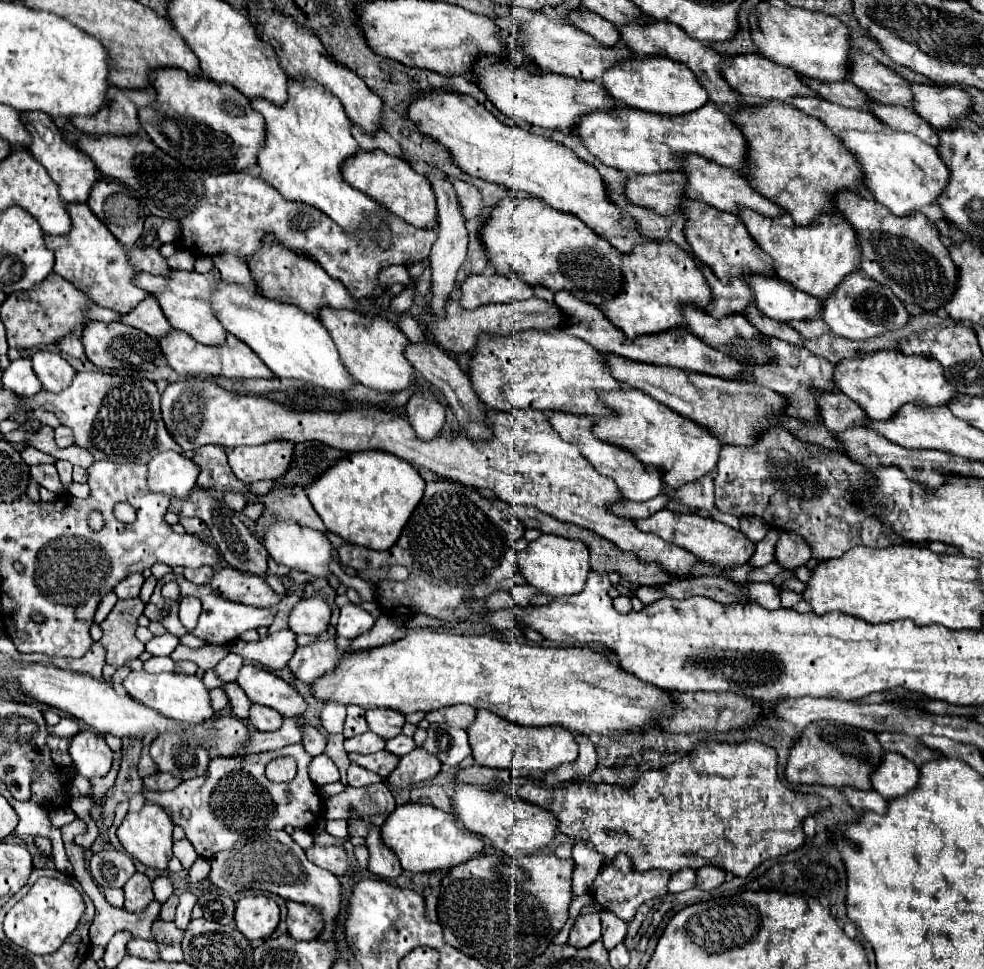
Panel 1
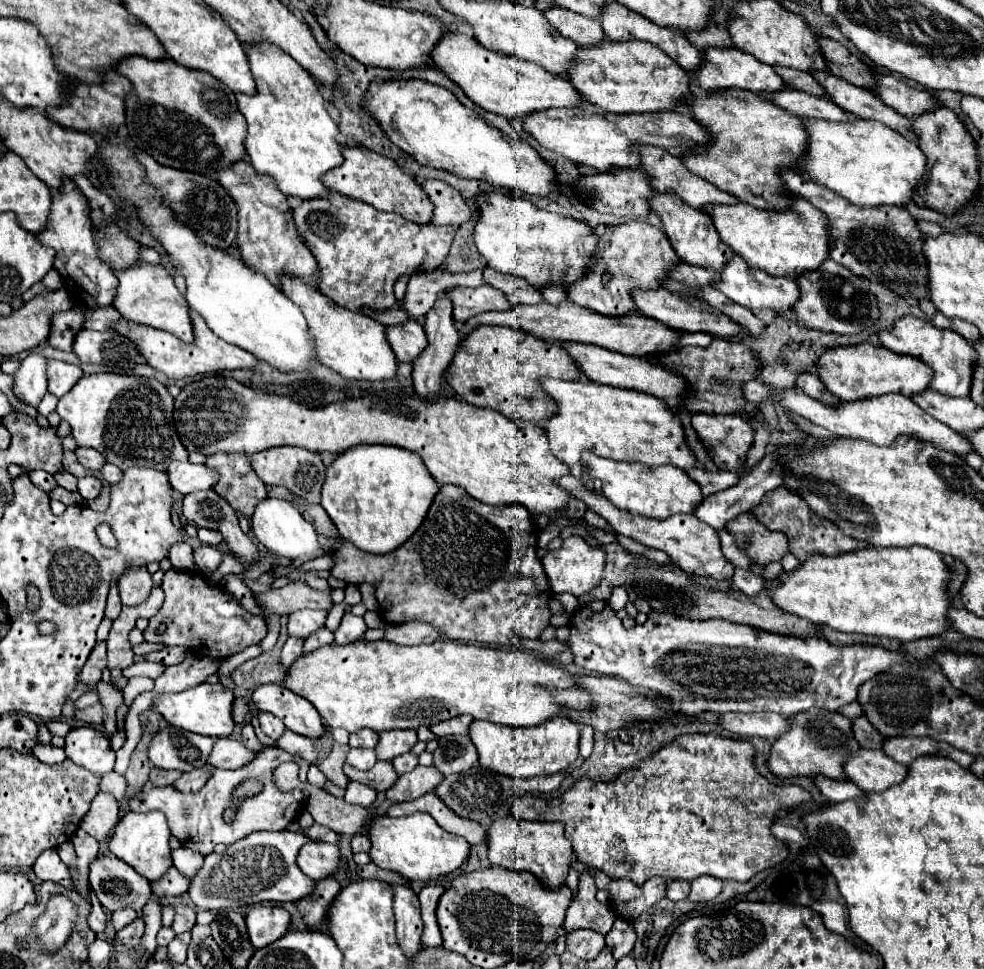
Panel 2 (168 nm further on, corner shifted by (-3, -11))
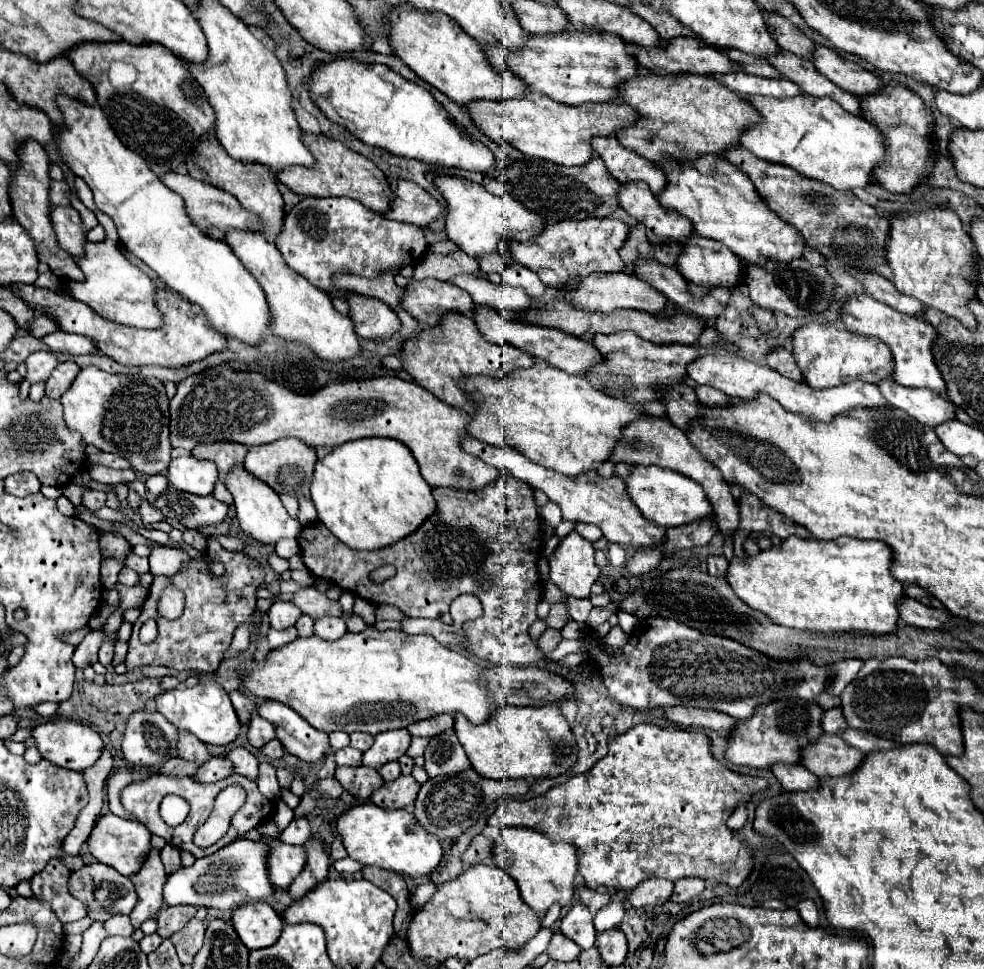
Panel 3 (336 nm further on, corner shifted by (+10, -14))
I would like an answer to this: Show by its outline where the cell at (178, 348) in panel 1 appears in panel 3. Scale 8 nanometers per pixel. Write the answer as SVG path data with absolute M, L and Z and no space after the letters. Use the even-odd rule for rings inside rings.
M12 286L14 294L20 294L24 302L32 302L32 306L40 306L40 310L52 310L56 318L60 318L60 328L64 332L74 332L88 336L96 342L96 346L124 366L162 366L162 368L184 368L198 360L208 358L210 354L224 352L228 348L226 338L208 330L204 322L204 314L196 310L188 300L180 298L180 294L170 290L160 290L160 310L164 314L164 330L140 330L132 326L124 326L112 320L102 318L84 302L74 300L70 294L58 294L54 290L44 290L36 286Z

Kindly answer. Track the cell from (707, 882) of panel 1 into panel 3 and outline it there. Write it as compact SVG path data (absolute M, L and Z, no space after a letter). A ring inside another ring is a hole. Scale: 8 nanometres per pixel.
M684 878L680 882L674 884L674 892L672 892L672 902L678 902L678 904L684 904L684 902L690 902L692 898L696 898L698 894L702 894L704 890L704 880L700 878Z

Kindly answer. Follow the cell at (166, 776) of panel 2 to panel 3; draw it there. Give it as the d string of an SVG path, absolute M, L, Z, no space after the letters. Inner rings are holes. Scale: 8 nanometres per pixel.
M172 758L172 762L166 762L164 766L160 766L158 774L182 778L182 776L192 776L196 772L196 768L198 768L198 764L194 764L194 762L184 762L182 758Z

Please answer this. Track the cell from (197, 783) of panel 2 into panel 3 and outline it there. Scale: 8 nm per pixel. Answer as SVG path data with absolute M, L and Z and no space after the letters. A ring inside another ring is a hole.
M214 756L212 760L204 762L196 774L192 776L194 782L200 782L200 784L210 784L210 782L218 782L222 778L228 778L228 774L232 774L232 764L224 758L224 756Z

